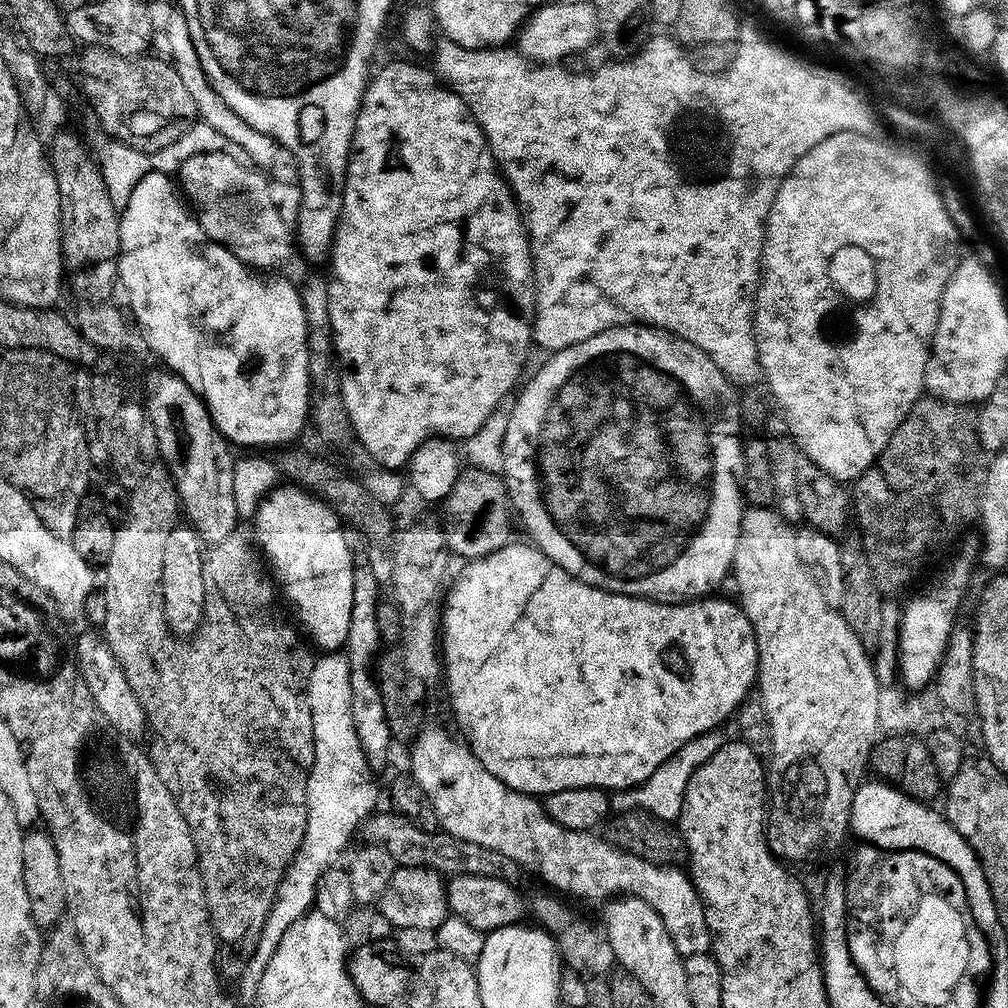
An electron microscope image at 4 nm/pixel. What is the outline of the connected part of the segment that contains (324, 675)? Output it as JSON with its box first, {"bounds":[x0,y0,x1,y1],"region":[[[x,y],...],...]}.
{"bounds":[238,654,378,1005],"region":[[[340,654],[321,656],[324,657],[321,660],[319,657],[312,665],[308,683],[308,701],[314,722],[314,762],[308,775],[306,834],[298,854],[292,859],[291,866],[278,886],[274,906],[270,906],[270,914],[266,914],[266,922],[254,946],[254,954],[240,975],[238,1000],[241,1005],[251,1005],[255,1001],[262,974],[266,974],[266,966],[270,966],[270,958],[274,958],[274,950],[278,950],[282,934],[286,934],[286,930],[290,930],[290,926],[294,926],[294,922],[301,920],[313,907],[318,878],[322,878],[324,871],[339,861],[336,859],[347,846],[348,839],[357,835],[360,825],[378,808],[376,788],[372,785],[374,776],[360,747],[353,719],[349,663]]]}

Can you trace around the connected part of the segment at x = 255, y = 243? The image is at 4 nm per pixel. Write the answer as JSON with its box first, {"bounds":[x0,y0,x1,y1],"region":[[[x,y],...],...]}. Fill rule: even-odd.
{"bounds":[178,152,294,270],"region":[[[221,152],[188,155],[178,173],[179,187],[202,230],[206,230],[209,238],[226,250],[230,250],[230,254],[234,254],[253,270],[280,270],[292,256],[292,244],[294,248],[293,229],[282,220],[278,206],[274,206],[271,202],[269,183],[269,177],[263,171],[241,166],[238,162],[234,162],[234,158]]]}

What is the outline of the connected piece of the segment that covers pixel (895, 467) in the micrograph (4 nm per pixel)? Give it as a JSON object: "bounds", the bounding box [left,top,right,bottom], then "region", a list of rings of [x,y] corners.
{"bounds":[850,395,986,594],"region":[[[921,395],[898,430],[894,430],[890,442],[886,442],[876,463],[870,465],[850,488],[854,524],[860,527],[858,535],[864,543],[866,558],[870,558],[870,570],[874,570],[881,592],[891,594],[914,583],[920,571],[943,548],[950,547],[971,524],[973,527],[977,523],[985,475],[986,453],[978,440],[975,411],[967,404],[957,404],[955,400]]]}

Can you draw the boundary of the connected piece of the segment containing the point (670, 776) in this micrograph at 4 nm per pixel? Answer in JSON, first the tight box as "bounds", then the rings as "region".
{"bounds":[611,730,726,821],"region":[[[713,730],[690,738],[690,742],[686,742],[686,746],[682,746],[670,758],[666,758],[666,762],[662,762],[662,766],[658,766],[658,770],[654,770],[654,774],[650,774],[650,778],[646,778],[646,782],[638,784],[634,788],[617,791],[611,797],[611,811],[619,814],[639,810],[652,812],[659,820],[679,821],[686,786],[690,782],[694,770],[698,770],[698,766],[702,766],[702,762],[706,762],[706,758],[718,754],[718,750],[726,743],[726,736],[723,736],[722,733],[723,731]]]}

